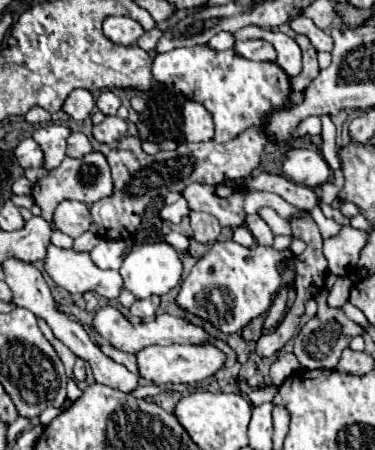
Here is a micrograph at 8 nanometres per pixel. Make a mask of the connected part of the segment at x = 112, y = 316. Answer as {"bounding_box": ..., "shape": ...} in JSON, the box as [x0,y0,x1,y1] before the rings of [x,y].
{"bounding_box":[93,306,209,354],"shape":[[[113,306],[99,308],[95,312],[93,326],[117,350],[123,350],[123,352],[129,352],[129,354],[137,354],[139,350],[143,350],[145,346],[151,346],[151,344],[161,344],[161,346],[169,346],[169,344],[203,344],[203,342],[209,340],[207,332],[203,328],[187,324],[181,318],[175,318],[175,316],[169,316],[169,314],[157,314],[153,320],[143,320],[139,324],[133,324]]]}

